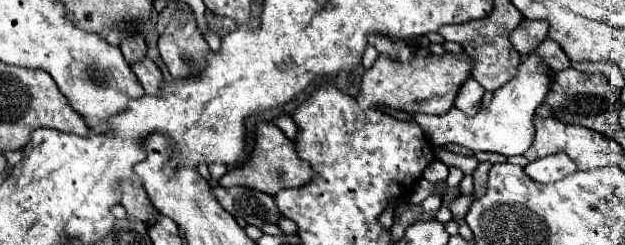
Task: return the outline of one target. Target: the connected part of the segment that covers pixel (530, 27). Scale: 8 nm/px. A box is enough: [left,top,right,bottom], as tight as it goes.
[510,20,548,56]

